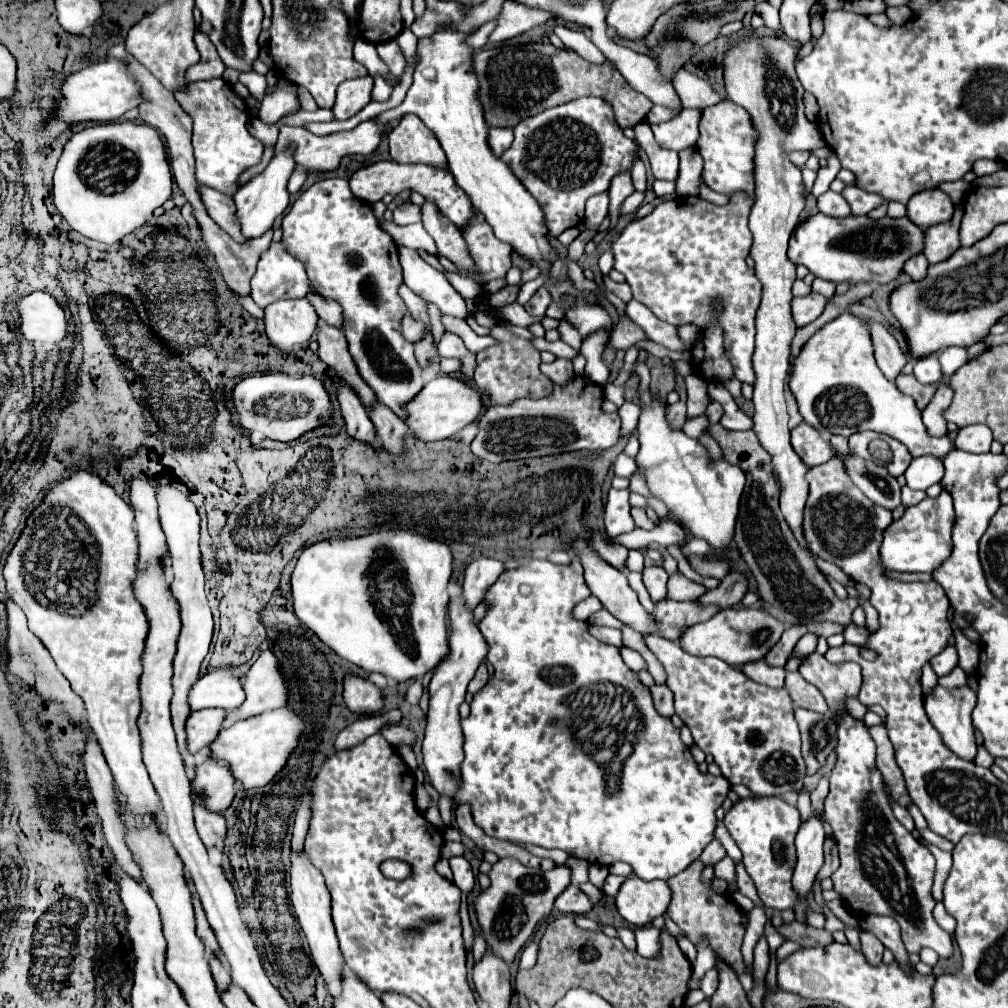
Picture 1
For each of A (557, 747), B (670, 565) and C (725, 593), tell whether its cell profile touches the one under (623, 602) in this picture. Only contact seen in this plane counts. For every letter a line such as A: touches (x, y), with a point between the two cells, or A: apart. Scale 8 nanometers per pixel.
A: touches (586, 581)
B: apart
C: apart

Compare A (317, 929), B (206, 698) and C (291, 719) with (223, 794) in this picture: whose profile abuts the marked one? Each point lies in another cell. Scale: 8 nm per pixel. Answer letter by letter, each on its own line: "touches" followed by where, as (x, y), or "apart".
A: apart
B: apart
C: touches (227, 764)

